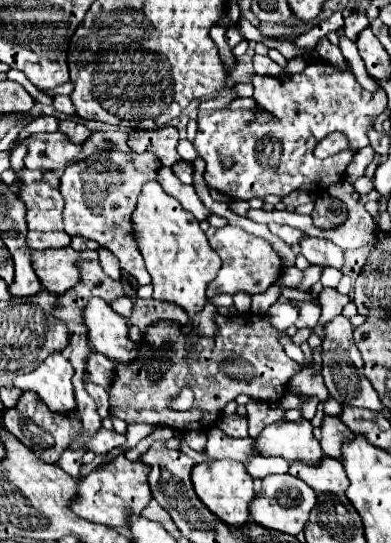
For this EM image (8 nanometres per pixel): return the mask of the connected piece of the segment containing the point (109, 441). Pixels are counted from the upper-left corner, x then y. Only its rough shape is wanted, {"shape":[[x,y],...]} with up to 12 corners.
{"shape":[[113,431],[95,435],[87,449],[95,455],[109,453],[125,441]]}

